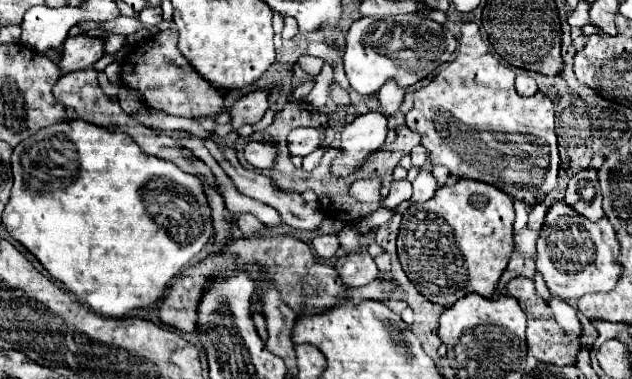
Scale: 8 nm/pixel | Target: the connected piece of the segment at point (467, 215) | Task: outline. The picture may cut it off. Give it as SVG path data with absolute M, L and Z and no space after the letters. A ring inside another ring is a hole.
M459 179L457 183L439 187L435 195L419 205L411 205L403 215L397 255L403 271L415 289L441 307L451 307L469 293L479 293L491 299L495 287L513 253L513 199L501 189ZM461 263L467 275L467 285L461 291Z

